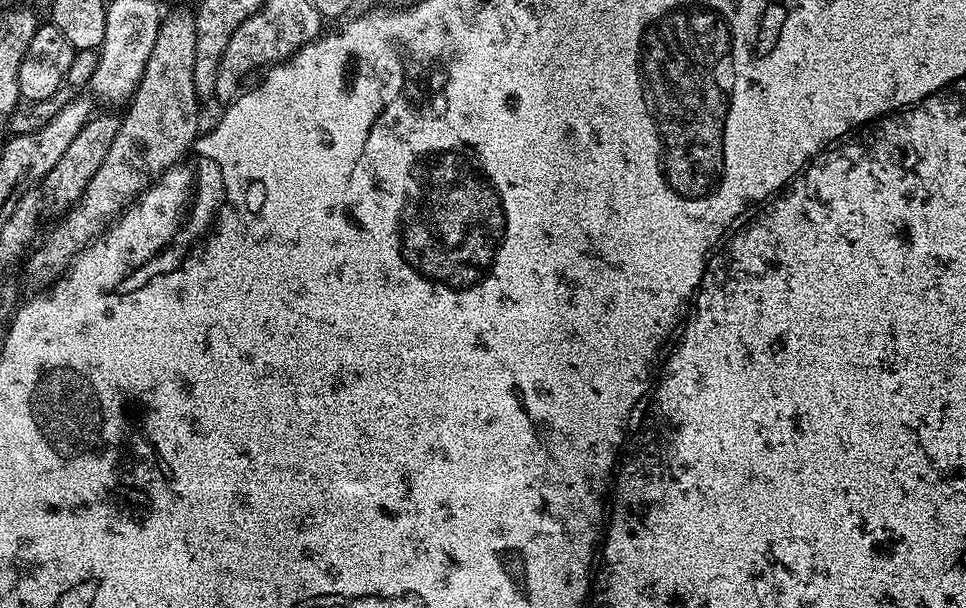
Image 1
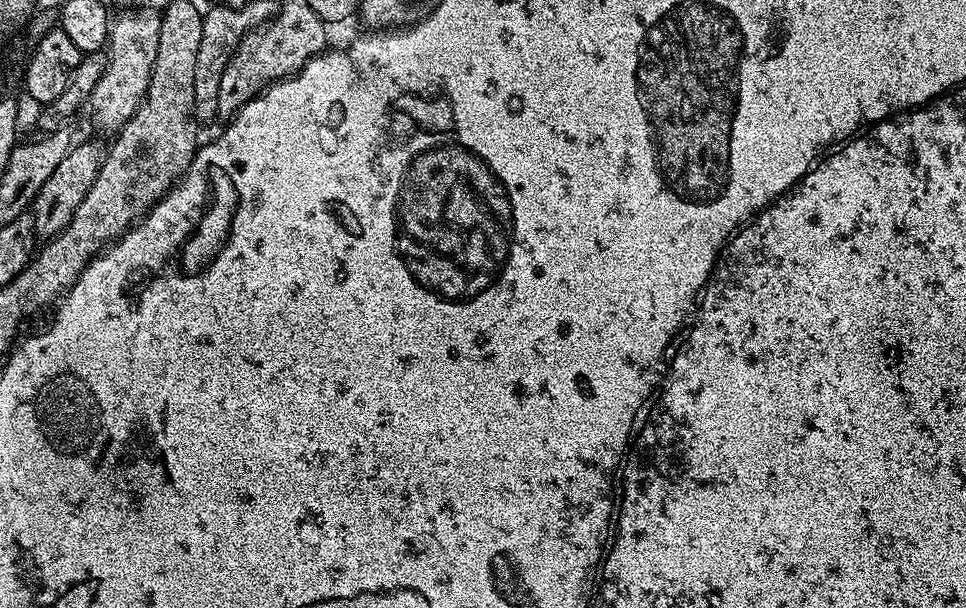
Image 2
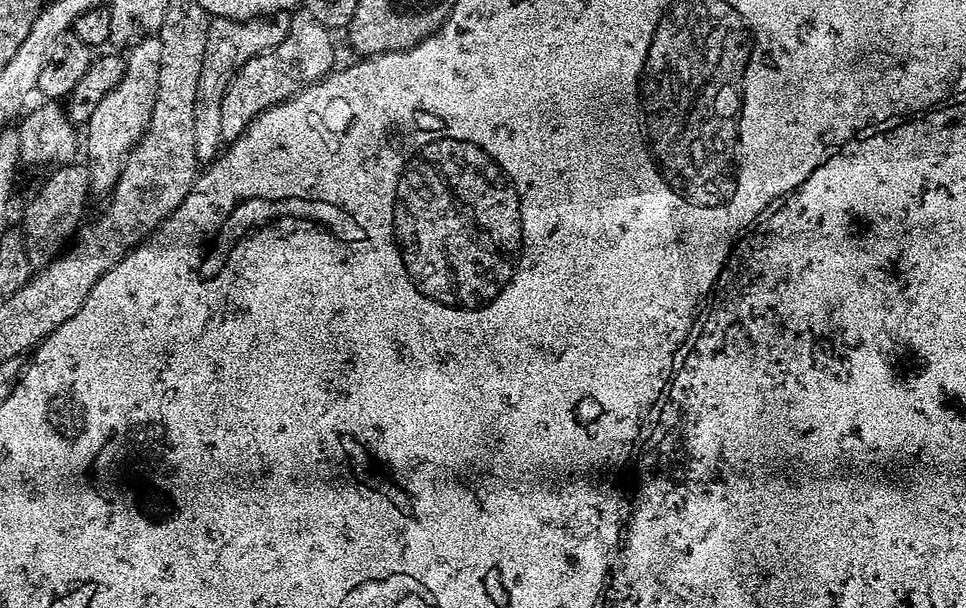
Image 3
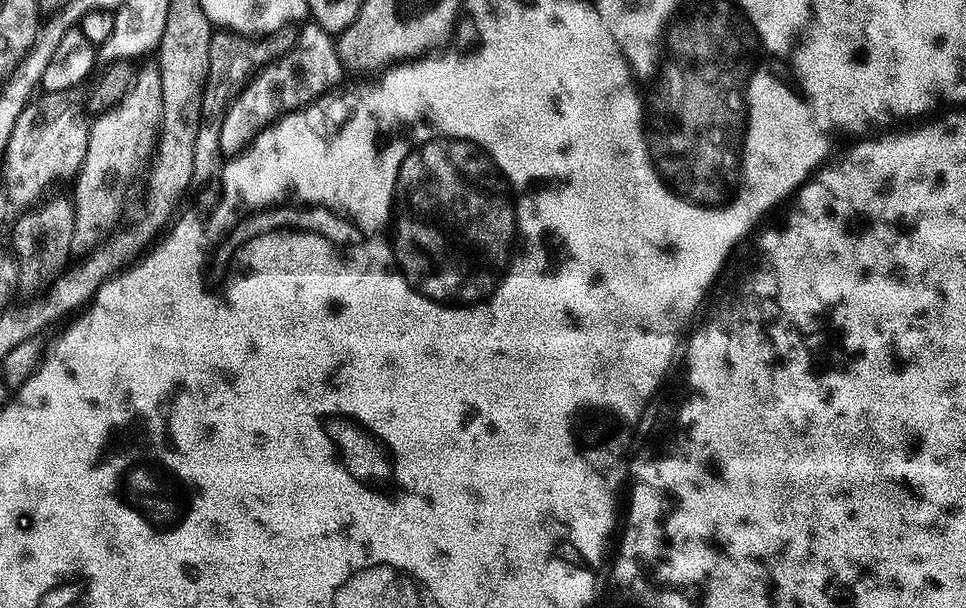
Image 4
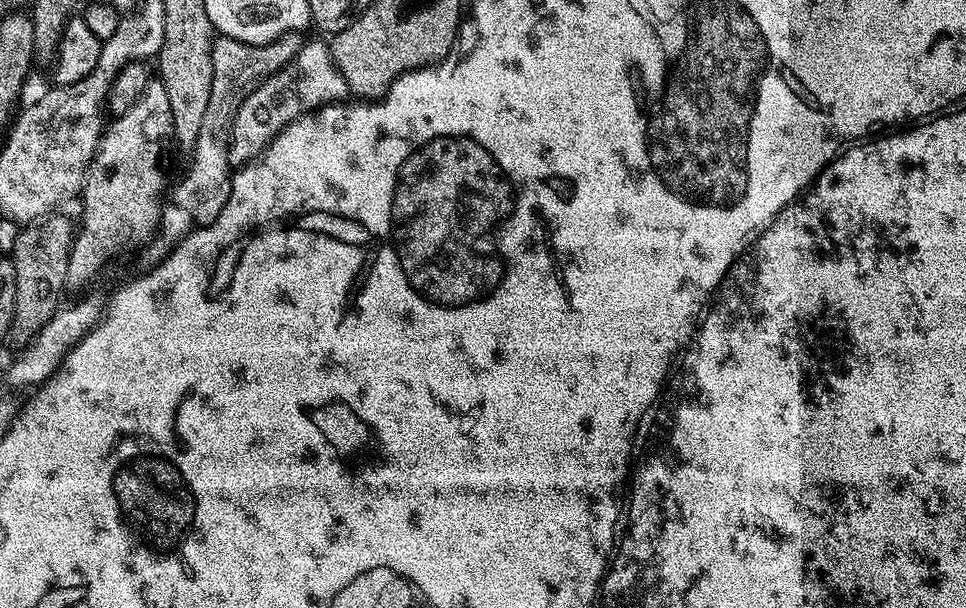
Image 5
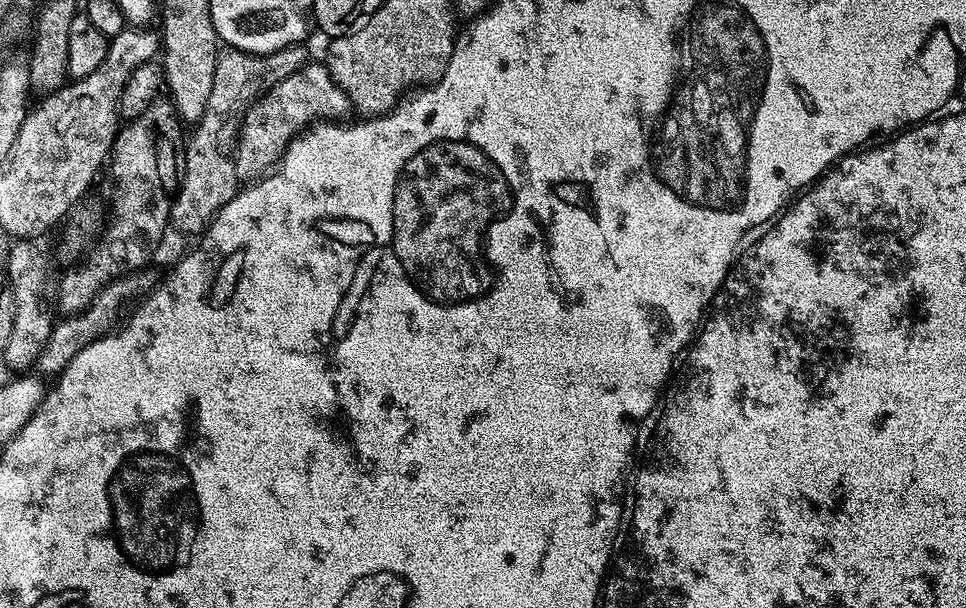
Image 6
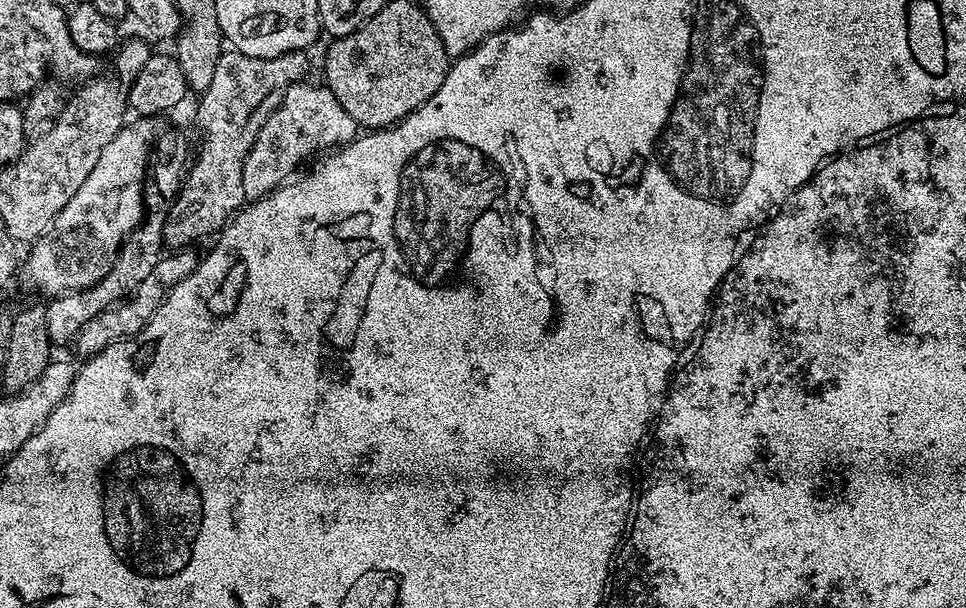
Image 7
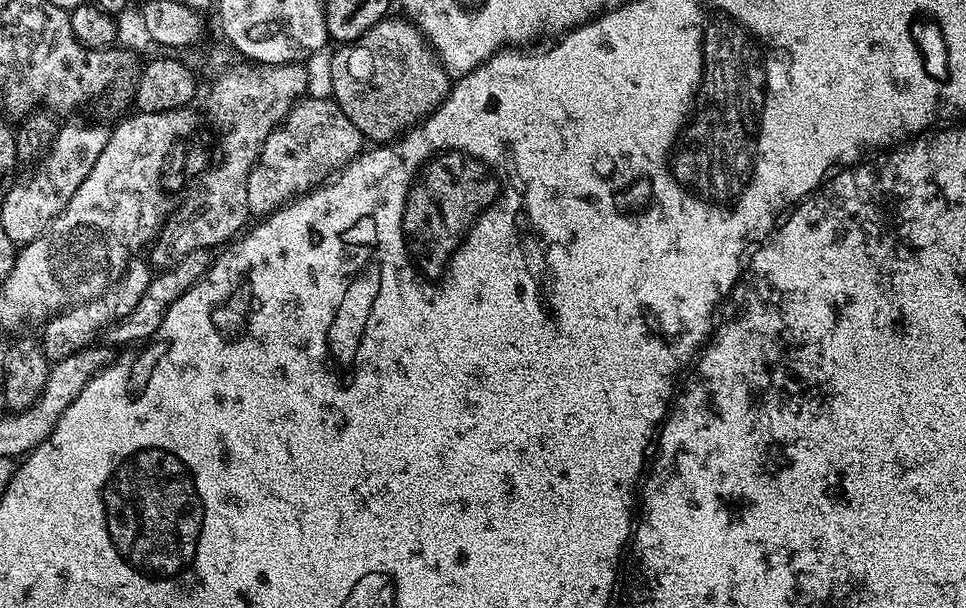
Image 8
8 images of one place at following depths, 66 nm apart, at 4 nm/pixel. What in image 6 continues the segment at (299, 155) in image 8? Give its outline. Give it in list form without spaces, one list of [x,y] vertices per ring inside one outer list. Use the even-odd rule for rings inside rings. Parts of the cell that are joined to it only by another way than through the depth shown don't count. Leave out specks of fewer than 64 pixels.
[[[309,62],[290,78],[275,84],[270,92],[261,96],[244,116],[240,138],[236,142],[236,173],[241,182],[256,182],[269,175],[284,159],[288,145],[309,126],[321,122],[340,122],[347,112],[353,111],[346,94],[334,82],[323,63]]]

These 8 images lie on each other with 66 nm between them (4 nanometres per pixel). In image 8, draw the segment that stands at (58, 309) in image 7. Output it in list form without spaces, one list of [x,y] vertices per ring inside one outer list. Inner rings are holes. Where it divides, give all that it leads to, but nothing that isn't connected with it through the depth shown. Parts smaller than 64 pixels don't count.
[[[133,259],[118,282],[114,282],[114,286],[110,286],[101,296],[85,304],[68,308],[59,315],[53,316],[47,324],[43,325],[42,347],[49,362],[70,358],[75,352],[95,345],[113,325],[131,314],[131,311],[141,301],[142,294],[146,294],[146,286],[150,286],[154,275],[153,269],[145,261],[144,264],[140,260]]]

